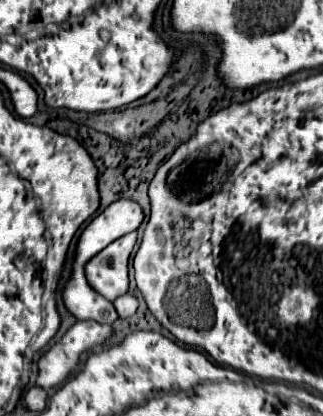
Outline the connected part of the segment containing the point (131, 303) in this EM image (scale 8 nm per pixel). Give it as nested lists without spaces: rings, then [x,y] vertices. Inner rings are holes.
[[[129,293],[121,295],[119,299],[115,299],[113,305],[115,305],[115,309],[117,309],[121,319],[127,319],[127,317],[131,317],[137,311],[137,299],[133,295],[129,295]]]

